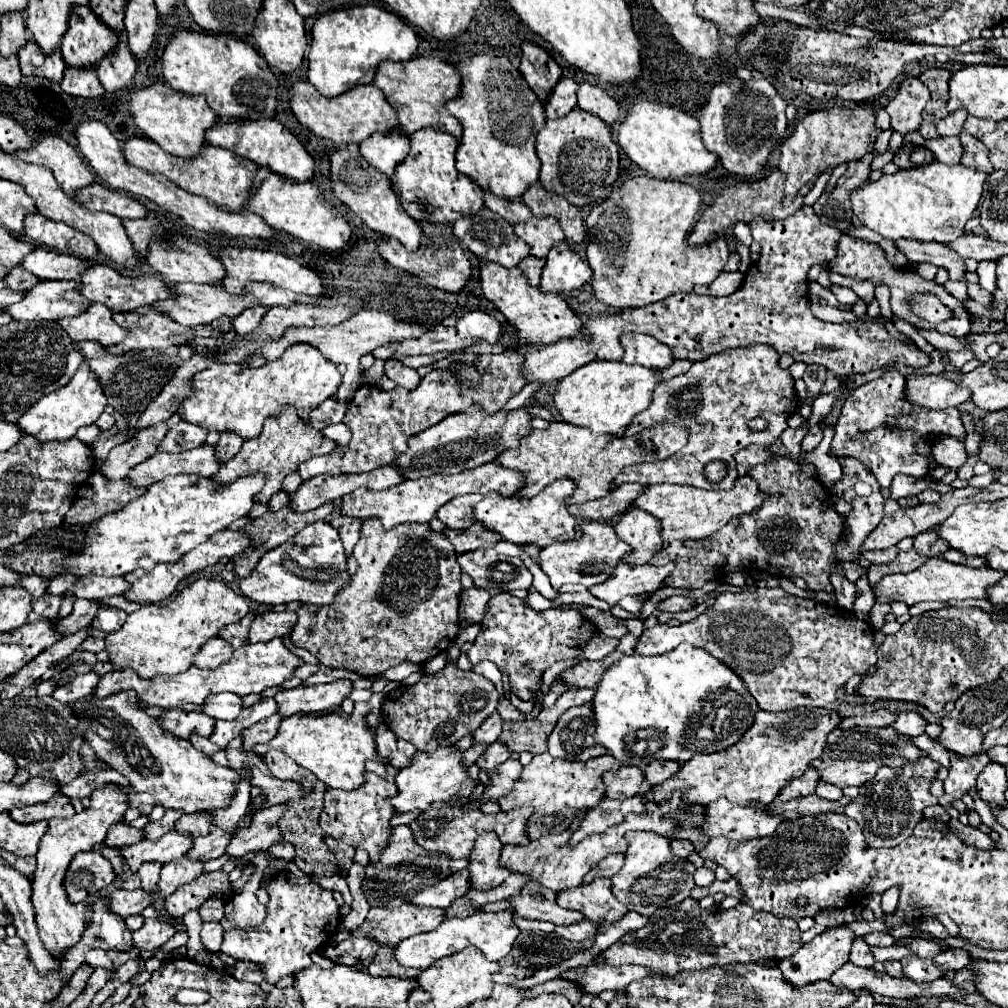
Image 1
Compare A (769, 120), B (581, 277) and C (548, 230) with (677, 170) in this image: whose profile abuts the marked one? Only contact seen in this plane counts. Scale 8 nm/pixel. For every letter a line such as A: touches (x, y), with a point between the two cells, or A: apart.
A: touches (703, 142)
B: apart
C: apart

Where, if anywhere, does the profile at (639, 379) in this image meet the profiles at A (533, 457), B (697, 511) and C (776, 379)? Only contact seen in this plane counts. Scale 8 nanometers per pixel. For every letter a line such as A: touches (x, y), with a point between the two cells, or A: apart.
A: touches (589, 429)
B: apart
C: touches (642, 409)

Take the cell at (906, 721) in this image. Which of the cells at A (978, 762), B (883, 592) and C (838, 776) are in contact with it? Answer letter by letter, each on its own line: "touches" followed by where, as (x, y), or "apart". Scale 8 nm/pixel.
A: apart
B: apart
C: touches (897, 731)

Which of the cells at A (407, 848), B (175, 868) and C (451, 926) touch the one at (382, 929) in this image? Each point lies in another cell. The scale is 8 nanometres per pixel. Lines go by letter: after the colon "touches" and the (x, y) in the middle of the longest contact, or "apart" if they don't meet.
A: touches (390, 907)
B: apart
C: touches (420, 933)

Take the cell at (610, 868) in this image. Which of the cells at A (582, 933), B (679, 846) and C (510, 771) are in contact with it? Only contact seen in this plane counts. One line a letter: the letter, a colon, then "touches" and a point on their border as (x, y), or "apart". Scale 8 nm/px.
A: apart
B: apart
C: apart

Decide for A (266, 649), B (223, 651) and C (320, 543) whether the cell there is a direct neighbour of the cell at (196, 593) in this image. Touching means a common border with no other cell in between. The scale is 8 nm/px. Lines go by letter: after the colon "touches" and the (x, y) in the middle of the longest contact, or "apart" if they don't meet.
A: touches (153, 676)
B: touches (200, 647)
C: touches (242, 596)

